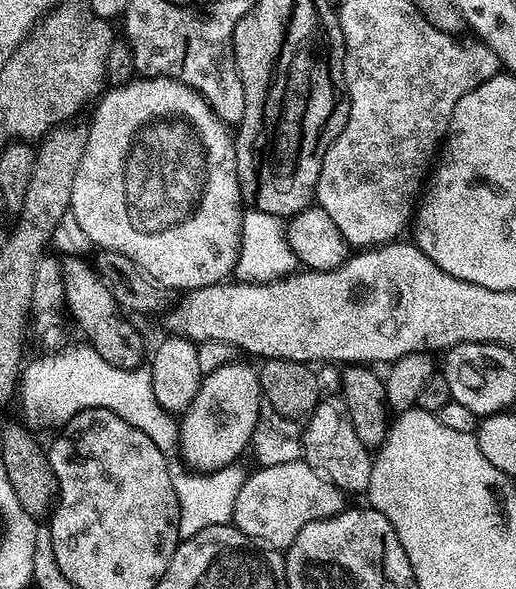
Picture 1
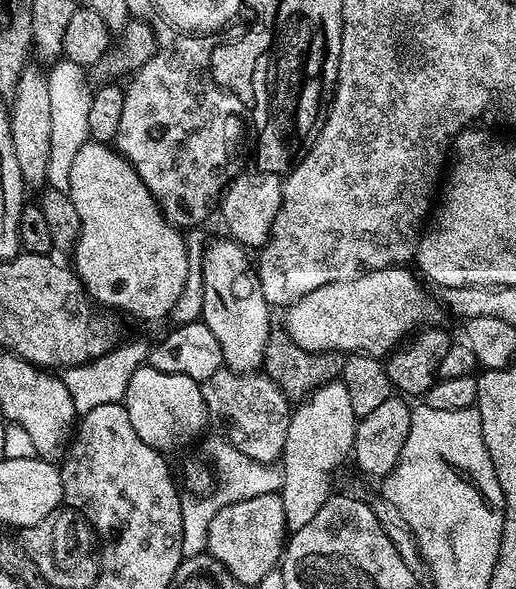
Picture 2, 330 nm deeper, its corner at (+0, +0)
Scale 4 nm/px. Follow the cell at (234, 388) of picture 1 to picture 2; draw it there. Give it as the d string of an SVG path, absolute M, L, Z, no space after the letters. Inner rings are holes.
M223 238L207 245L204 250L204 261L201 266L201 286L202 286L202 323L210 326L210 331L214 333L214 338L218 338L218 344L222 346L222 356L224 367L232 372L254 372L264 363L264 351L266 350L266 338L272 331L273 321L268 321L268 311L270 305L262 294L260 277L257 269L248 261L249 249L239 244L237 240Z

